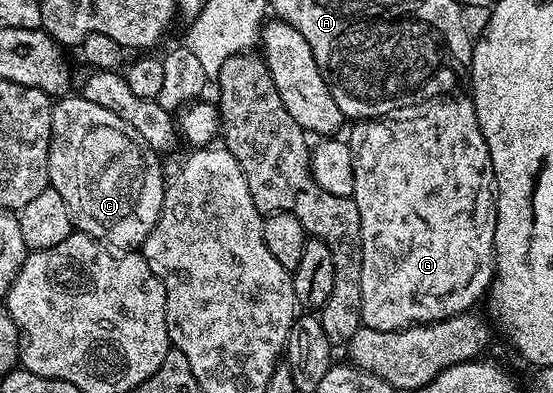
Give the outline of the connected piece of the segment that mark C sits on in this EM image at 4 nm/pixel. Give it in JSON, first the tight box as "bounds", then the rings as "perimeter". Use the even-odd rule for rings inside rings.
{"bounds":[48,95,166,251],"perimeter":[[[70,95],[59,98],[52,107],[51,115],[51,143],[50,143],[50,159],[48,160],[48,180],[51,188],[58,191],[58,195],[62,195],[62,199],[66,203],[66,207],[72,216],[73,226],[79,232],[90,235],[94,240],[99,241],[116,251],[136,251],[143,246],[144,241],[150,235],[150,231],[154,227],[154,223],[158,223],[158,215],[162,211],[162,203],[164,202],[164,191],[166,188],[166,173],[160,170],[160,161],[155,152],[148,148],[148,144],[134,131],[134,127],[130,127],[124,119],[118,118],[118,115],[110,111],[108,108],[102,107],[101,104],[90,103],[84,97],[79,95]]]}

